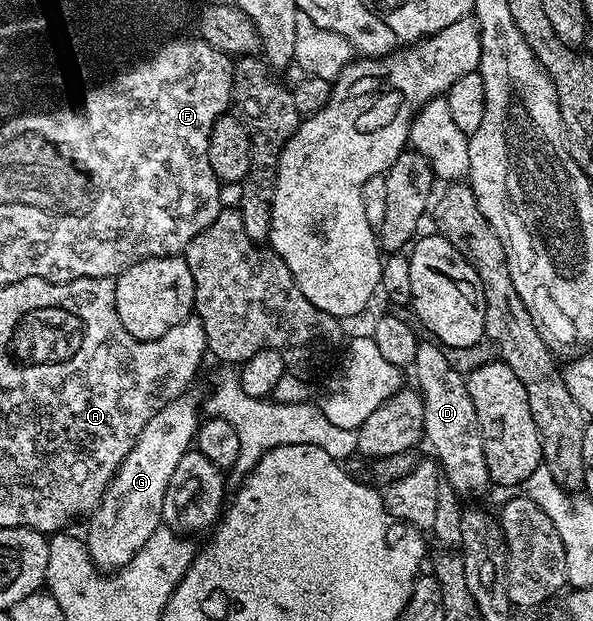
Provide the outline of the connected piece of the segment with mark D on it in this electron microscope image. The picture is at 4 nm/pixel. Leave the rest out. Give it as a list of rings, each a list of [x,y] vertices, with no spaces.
[[[419,343],[412,365],[413,383],[422,396],[424,406],[424,440],[434,447],[433,455],[440,465],[441,475],[450,483],[454,493],[462,498],[478,496],[485,488],[489,489],[491,483],[476,406],[472,406],[472,394],[468,394],[466,376],[452,369],[440,344],[429,343]]]

